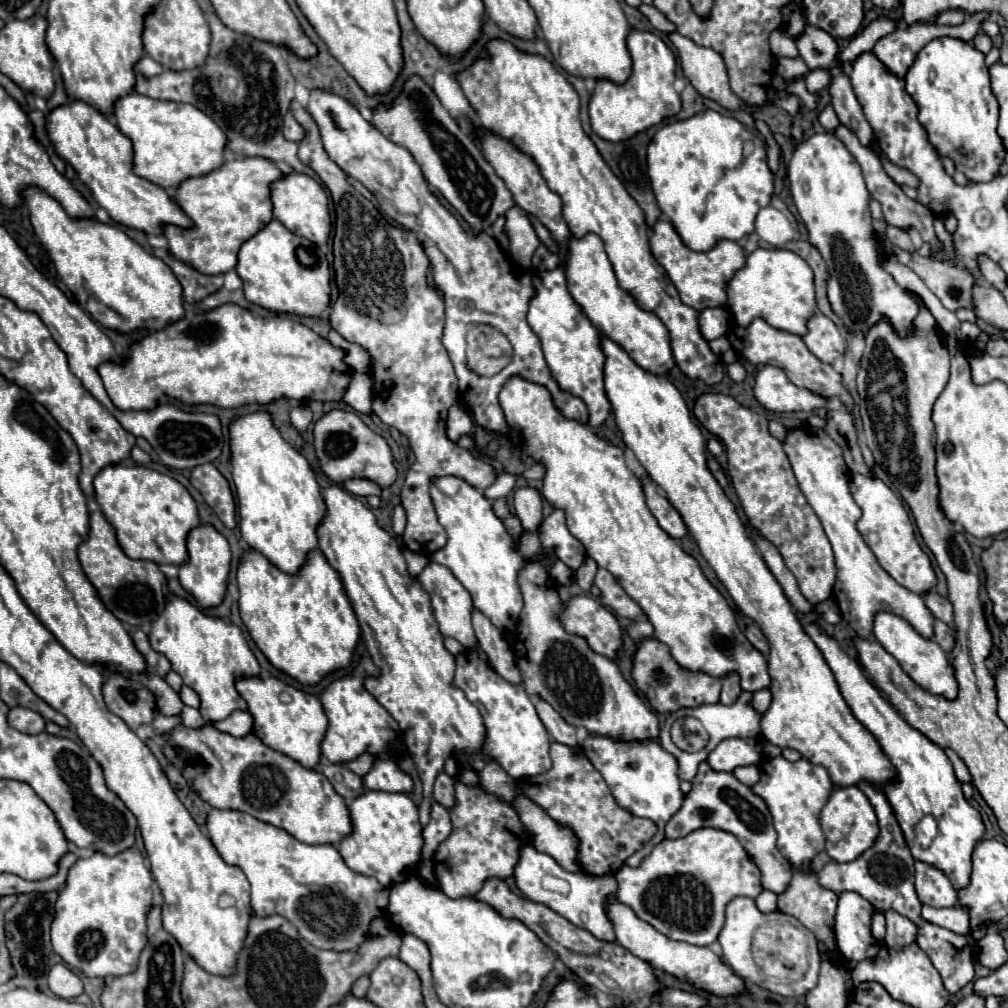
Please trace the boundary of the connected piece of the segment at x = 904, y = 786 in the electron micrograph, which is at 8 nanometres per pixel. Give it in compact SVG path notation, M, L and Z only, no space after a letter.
M807 624L805 630L831 666L839 690L851 712L877 738L883 752L897 770L897 780L887 784L883 792L899 820L913 858L941 870L951 880L955 890L967 888L971 880L971 852L975 844L983 838L985 826L981 814L965 800L961 792L961 782L955 778L953 766L943 748L933 744L919 730L911 728L895 712L895 708L881 698L879 690L865 678L857 660L847 656L819 624Z

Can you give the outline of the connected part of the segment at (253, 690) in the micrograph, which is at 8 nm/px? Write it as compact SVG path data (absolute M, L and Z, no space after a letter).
M241 678L237 692L245 698L253 716L253 732L273 750L297 760L303 768L313 770L321 760L321 742L327 730L327 716L321 702L277 678Z

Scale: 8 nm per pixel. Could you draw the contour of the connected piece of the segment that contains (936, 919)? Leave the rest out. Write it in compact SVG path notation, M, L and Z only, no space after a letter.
M923 906L921 916L927 922L933 922L941 928L947 928L955 934L963 934L971 938L971 926L969 926L969 912L963 910L961 906L951 906L951 908L931 908Z

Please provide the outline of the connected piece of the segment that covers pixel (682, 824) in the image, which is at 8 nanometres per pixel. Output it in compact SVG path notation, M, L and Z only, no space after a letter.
M707 762L699 764L697 776L691 780L691 792L685 796L681 810L667 822L665 836L667 838L681 838L681 834L689 834L689 830L697 828L717 828L733 834L741 846L751 856L753 864L761 872L761 884L765 890L771 890L775 894L781 894L787 890L793 866L781 858L781 852L777 850L777 832L773 828L773 818L767 808L767 804L753 794L753 790L745 784L741 784L733 772L717 772Z

